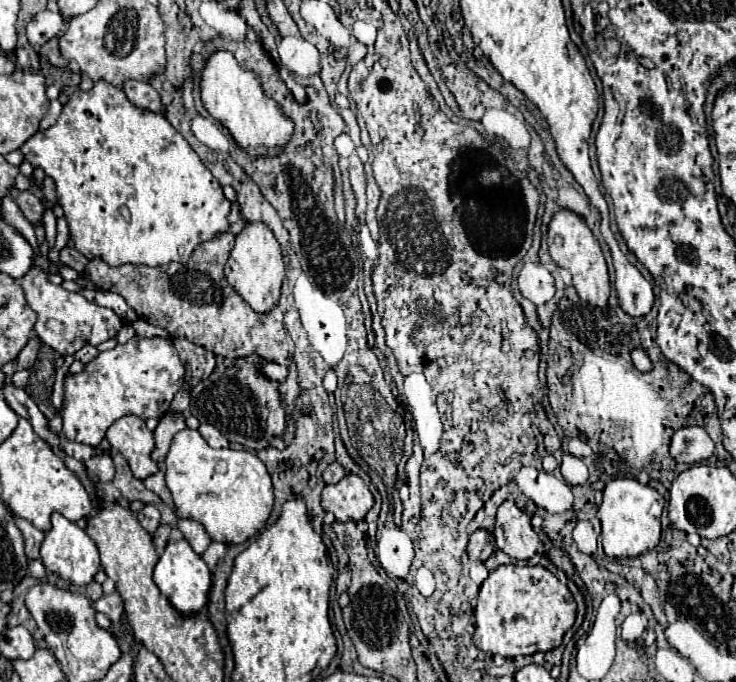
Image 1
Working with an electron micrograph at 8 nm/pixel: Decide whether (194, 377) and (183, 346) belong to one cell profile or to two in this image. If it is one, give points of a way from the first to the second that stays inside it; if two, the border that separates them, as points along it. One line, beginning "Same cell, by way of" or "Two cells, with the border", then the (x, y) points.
Same cell, by way of (194, 360)

